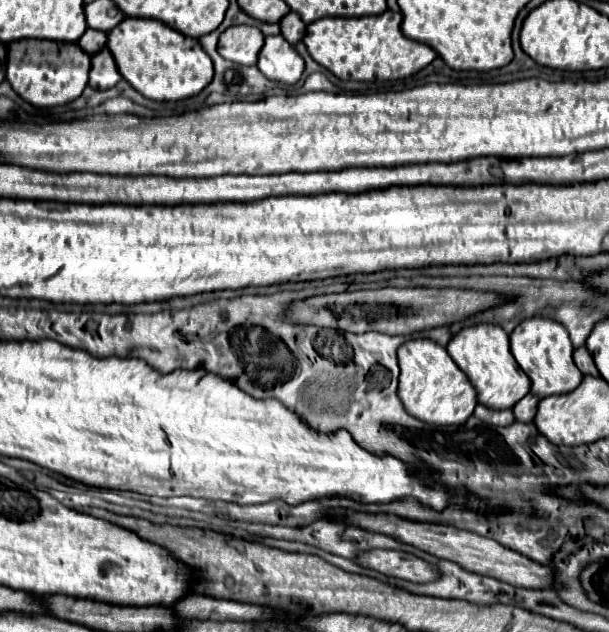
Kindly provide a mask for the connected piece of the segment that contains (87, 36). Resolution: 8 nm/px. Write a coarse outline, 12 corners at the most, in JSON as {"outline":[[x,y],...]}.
{"outline":[[91,30],[81,36],[79,46],[89,54],[107,44],[107,32]]}

